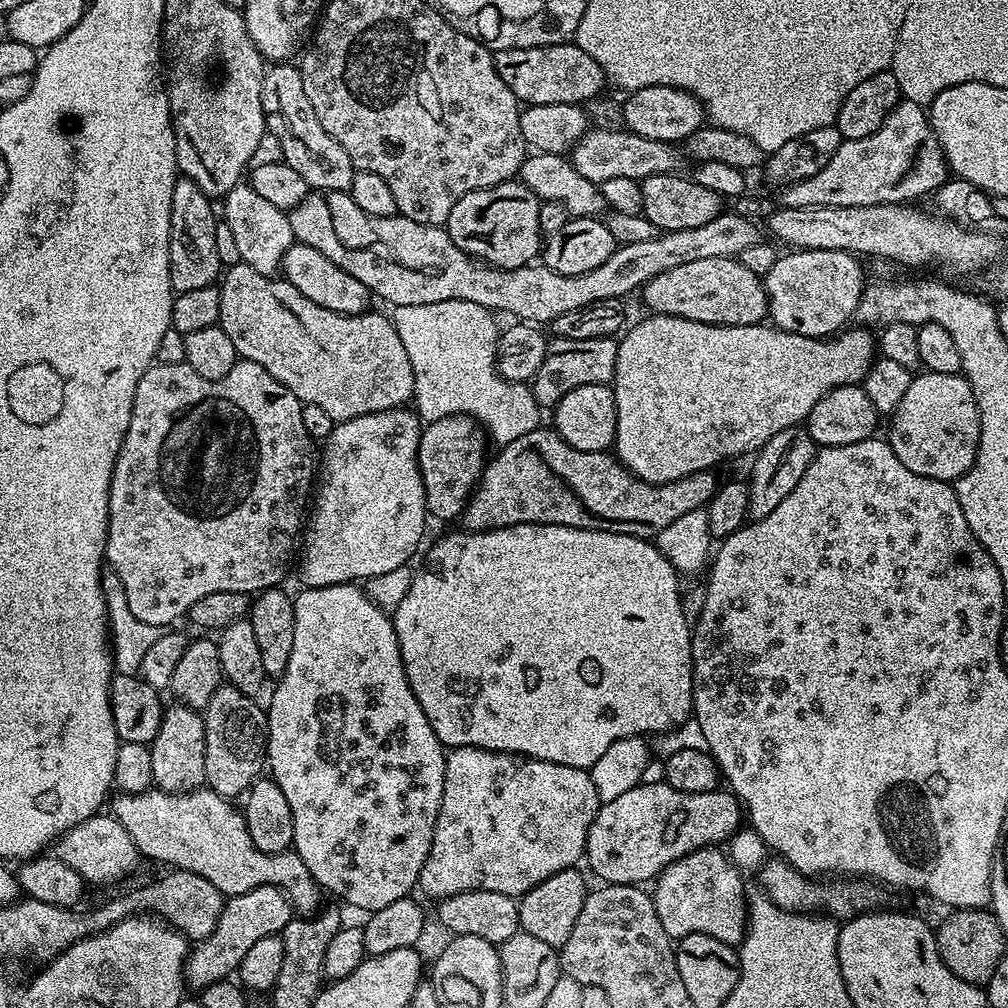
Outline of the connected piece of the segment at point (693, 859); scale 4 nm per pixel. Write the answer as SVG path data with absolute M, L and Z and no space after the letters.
M719 847L699 848L682 858L678 858L670 866L666 866L663 872L656 877L654 887L656 892L651 893L654 906L658 910L658 918L666 934L673 941L682 939L686 934L710 934L710 938L718 938L722 942L733 946L739 945L743 940L748 927L749 897L744 896L744 880L739 868L732 863L727 851Z

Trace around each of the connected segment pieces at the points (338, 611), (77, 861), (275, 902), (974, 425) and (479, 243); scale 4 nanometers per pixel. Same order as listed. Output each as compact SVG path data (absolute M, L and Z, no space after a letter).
M355 583L335 584L321 588L304 588L294 596L294 647L290 649L290 663L275 681L276 689L266 703L268 717L268 755L266 768L271 779L286 794L290 802L290 814L294 814L294 850L306 862L306 870L325 893L333 892L340 900L361 908L364 914L382 910L390 902L398 902L404 896L412 896L419 885L422 866L430 854L430 842L434 838L434 826L438 822L438 806L442 806L444 785L445 745L434 734L418 698L410 690L402 654L398 646L398 634L392 625L392 616L382 611L368 597L367 591Z
M111 814L86 818L86 822L80 822L64 833L54 845L54 855L66 862L66 866L71 866L89 885L112 884L130 875L142 863L140 851L134 846L134 838L126 834L126 826L119 824Z
M258 886L254 890L246 890L246 894L227 897L224 901L224 909L220 915L218 926L214 926L212 933L206 939L199 941L188 953L188 961L184 964L184 978L187 987L203 990L214 982L229 979L239 969L242 958L246 958L246 950L250 950L250 946L254 946L254 942L258 942L261 938L267 936L281 935L285 926L293 918L294 909L292 903L288 900L288 895L274 886Z
M927 370L913 375L902 402L898 402L890 420L892 425L888 428L886 439L906 470L914 470L914 474L922 474L926 478L954 482L974 466L980 446L980 415L974 390L964 375L938 374Z
M513 178L498 186L474 190L466 194L466 198L458 198L458 206L450 210L446 230L454 246L477 260L484 260L495 268L527 268L542 252L538 222L541 203L524 183Z

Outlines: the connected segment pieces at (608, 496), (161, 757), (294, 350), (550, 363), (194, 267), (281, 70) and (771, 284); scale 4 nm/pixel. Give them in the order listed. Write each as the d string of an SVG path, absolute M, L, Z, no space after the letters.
M541 426L530 430L530 434L522 434L522 438L514 438L514 442L503 445L499 449L500 452L491 457L491 460L485 465L484 473L480 476L480 480L476 484L476 488L472 491L472 496L468 499L468 504L464 508L462 517L463 527L469 532L489 532L492 528L512 528L515 524L561 524L562 526L570 526L571 528L593 528L599 532L617 532L618 534L626 534L627 536L643 536L645 538L655 538L659 532L666 530L666 526L670 526L670 522L682 518L682 514L690 514L694 510L704 508L712 501L712 496L716 493L718 487L718 479L716 480L716 472L709 470L707 472L695 472L686 478L678 478L674 482L666 482L665 484L651 484L650 482L642 482L642 478L638 478L629 470L624 463L617 460L611 451L607 452L591 452L590 450L574 450L574 446L570 446L570 442L562 439L551 427Z
M179 702L165 711L158 734L150 745L150 762L154 769L153 785L170 794L186 794L205 787L206 781L206 730L204 717L195 708Z
M242 263L227 265L218 287L218 327L229 336L237 357L258 362L266 374L278 378L278 382L282 382L290 394L300 399L301 405L318 406L330 414L332 421L339 422L362 418L362 414L378 414L402 408L415 397L414 370L406 355L406 346L402 346L398 330L385 313L383 316L380 312L369 310L357 316L334 314L334 310L326 310L326 306L310 302L310 298L300 293L289 280L258 274L254 266Z
M613 337L585 340L556 338L549 343L546 358L542 366L538 366L538 374L530 381L530 387L541 409L552 410L557 402L566 398L566 394L570 394L570 390L578 386L611 385L616 379L617 366L618 343Z
M177 179L170 202L170 246L168 247L173 293L202 290L202 286L213 286L217 283L222 272L218 245L214 242L217 223L217 209L216 212L212 209L207 194L194 181Z
M276 62L265 71L264 85L262 86L262 110L264 111L264 122L267 131L282 142L283 163L294 166L302 178L306 178L309 189L319 190L321 192L348 192L352 187L352 179L356 169L350 162L350 154L342 150L330 134L326 134L326 129L322 127L322 122L318 122L318 114L314 114L314 106L310 106L310 98L302 90L302 74L299 67L292 62Z
M788 250L780 254L774 266L763 277L768 295L768 316L775 327L790 334L802 334L817 338L832 338L856 315L856 307L864 293L866 277L859 259L842 250Z

